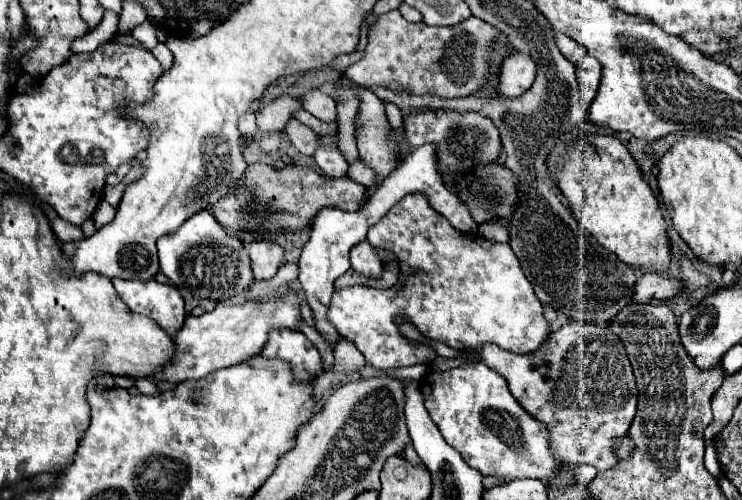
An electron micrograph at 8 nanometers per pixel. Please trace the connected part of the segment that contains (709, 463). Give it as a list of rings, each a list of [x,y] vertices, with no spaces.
[[[707,442],[707,446],[705,446],[705,466],[707,466],[707,470],[711,472],[711,474],[721,474],[721,470],[719,470],[719,462],[717,462],[717,458],[715,458],[715,448],[713,448],[713,444],[711,442]]]

